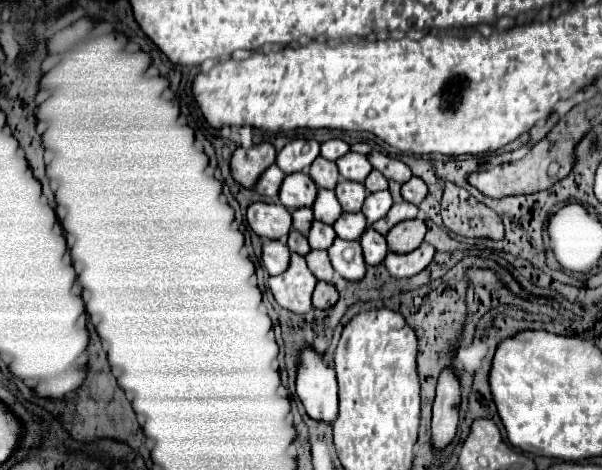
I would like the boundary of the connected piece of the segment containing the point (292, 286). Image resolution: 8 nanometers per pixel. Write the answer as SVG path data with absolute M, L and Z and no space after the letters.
M300 254L290 256L290 266L284 274L270 276L268 286L274 300L296 314L306 314L312 308L312 292L316 286L316 276L306 266Z

